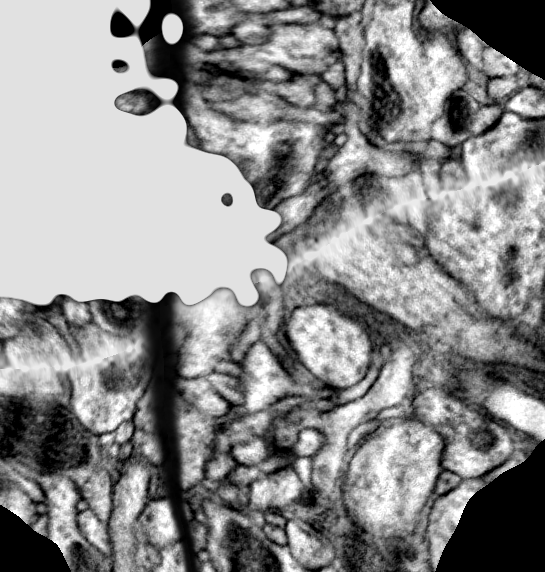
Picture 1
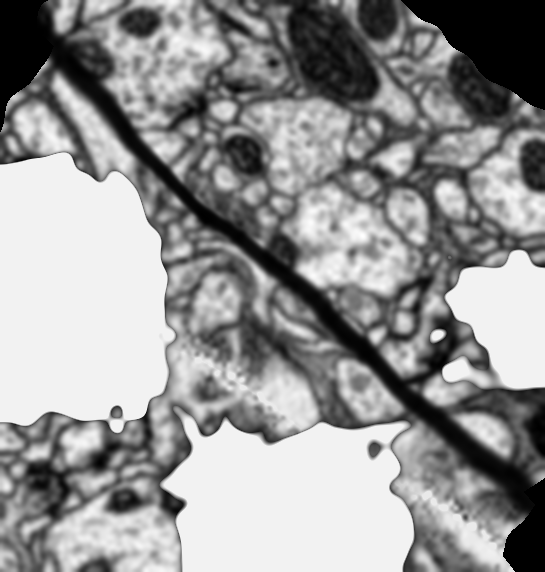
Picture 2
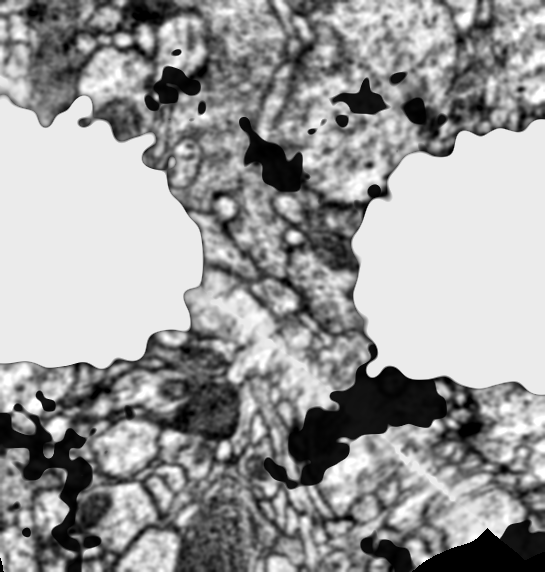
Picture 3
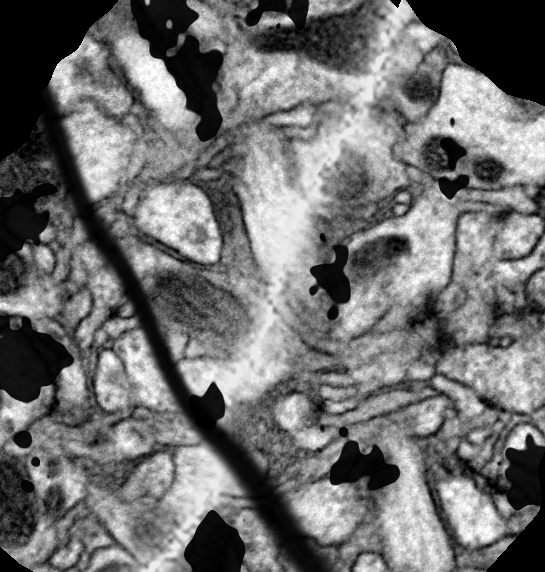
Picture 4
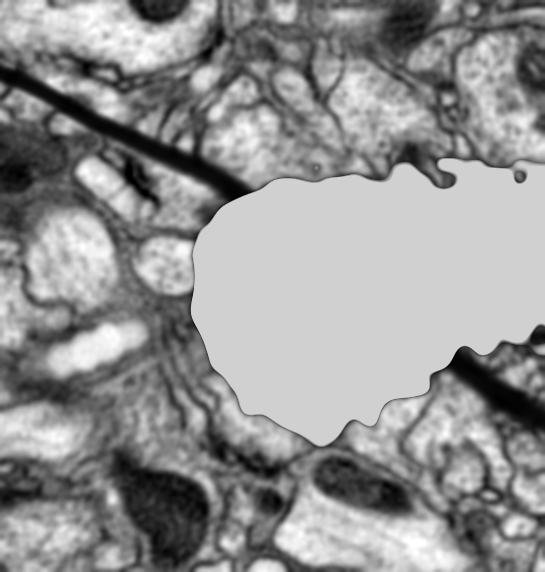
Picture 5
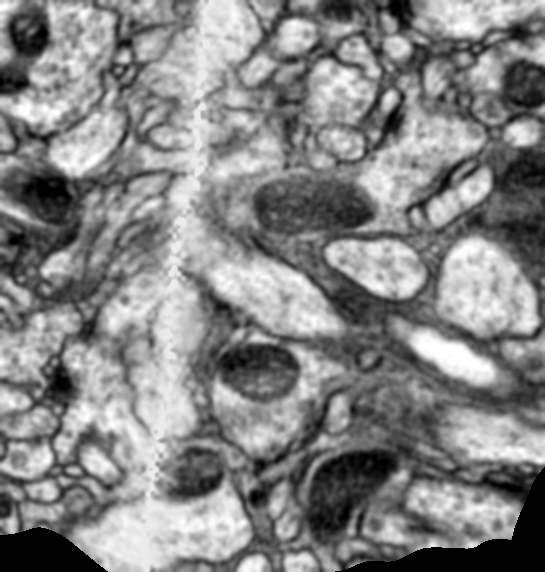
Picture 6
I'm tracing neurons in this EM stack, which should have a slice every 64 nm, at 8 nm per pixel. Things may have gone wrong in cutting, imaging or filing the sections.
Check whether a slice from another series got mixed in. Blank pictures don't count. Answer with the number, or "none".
3

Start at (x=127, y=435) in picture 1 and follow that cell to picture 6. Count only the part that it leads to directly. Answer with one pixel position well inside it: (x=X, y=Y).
(x=265, y=0)

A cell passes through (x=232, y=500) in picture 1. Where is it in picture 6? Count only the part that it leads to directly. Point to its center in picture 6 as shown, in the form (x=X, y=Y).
(x=438, y=71)

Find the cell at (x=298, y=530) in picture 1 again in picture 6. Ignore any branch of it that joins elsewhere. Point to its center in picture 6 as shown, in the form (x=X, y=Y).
(x=522, y=132)

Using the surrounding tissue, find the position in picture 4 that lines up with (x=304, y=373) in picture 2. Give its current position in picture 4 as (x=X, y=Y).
(x=256, y=256)

